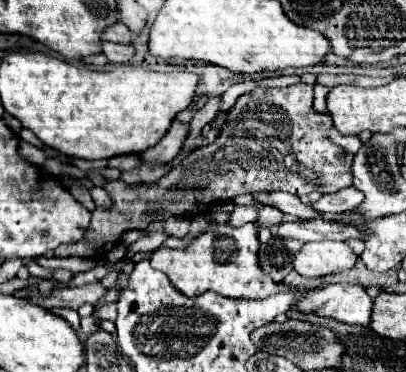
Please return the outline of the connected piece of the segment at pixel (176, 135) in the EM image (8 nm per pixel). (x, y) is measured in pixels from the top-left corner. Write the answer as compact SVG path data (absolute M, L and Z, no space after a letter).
M173 120L173 124L167 130L167 134L155 146L147 148L145 152L141 152L143 162L153 162L153 164L171 162L181 152L187 136L189 136L189 124Z

